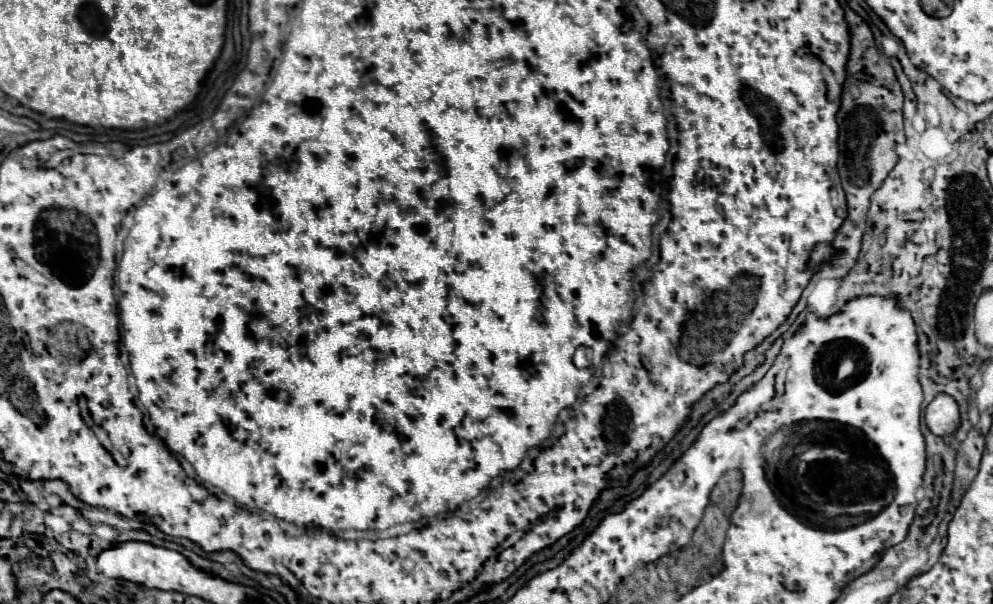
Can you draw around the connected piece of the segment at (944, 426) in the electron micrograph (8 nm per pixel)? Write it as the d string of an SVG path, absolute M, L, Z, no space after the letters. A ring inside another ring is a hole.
M938 394L926 406L926 424L936 436L950 436L960 426L960 410L948 394Z

